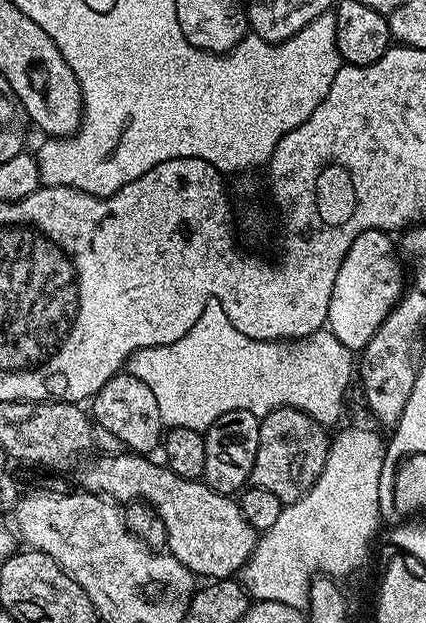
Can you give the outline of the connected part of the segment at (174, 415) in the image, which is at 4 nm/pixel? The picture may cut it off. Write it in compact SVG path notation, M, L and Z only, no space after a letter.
M210 299L203 307L203 315L195 319L195 327L191 327L183 339L132 353L127 362L127 372L139 379L139 383L147 383L159 406L162 426L169 429L191 427L204 431L219 419L219 415L227 415L227 411L251 411L256 417L263 418L271 411L283 408L298 409L320 425L332 427L345 409L345 392L355 381L355 353L343 347L343 343L339 343L339 339L335 339L335 335L325 327L292 343L251 339L235 331L220 301Z

